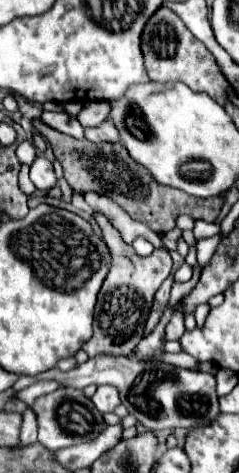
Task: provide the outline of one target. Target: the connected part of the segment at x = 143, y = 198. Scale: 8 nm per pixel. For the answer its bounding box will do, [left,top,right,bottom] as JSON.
[35,120,223,234]

